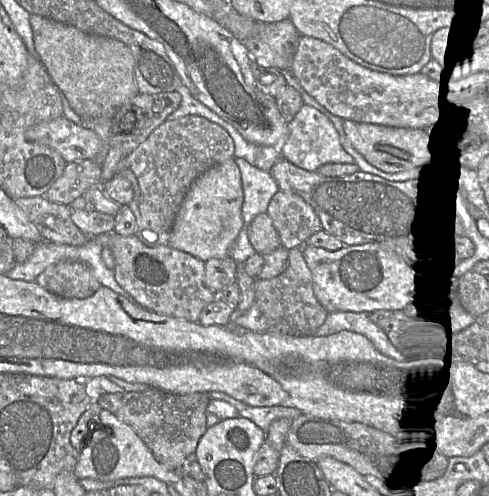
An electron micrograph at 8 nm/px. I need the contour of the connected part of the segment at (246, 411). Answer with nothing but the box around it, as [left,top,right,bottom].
[208,391,301,433]

